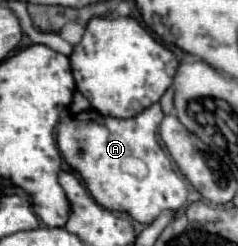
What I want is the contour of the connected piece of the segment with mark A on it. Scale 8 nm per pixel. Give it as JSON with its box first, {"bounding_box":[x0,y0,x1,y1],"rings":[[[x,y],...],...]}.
{"bounding_box":[57,103,187,225],"rings":[[[159,103],[147,107],[143,113],[131,117],[131,119],[115,119],[115,117],[105,117],[99,115],[95,109],[87,109],[83,113],[67,113],[57,127],[57,145],[61,149],[61,155],[67,159],[69,167],[75,169],[85,185],[91,197],[105,209],[109,211],[123,211],[131,215],[135,221],[149,225],[163,209],[181,209],[187,201],[187,183],[184,181],[185,175],[173,161],[171,153],[167,151],[159,127],[163,119],[163,111]]]}

